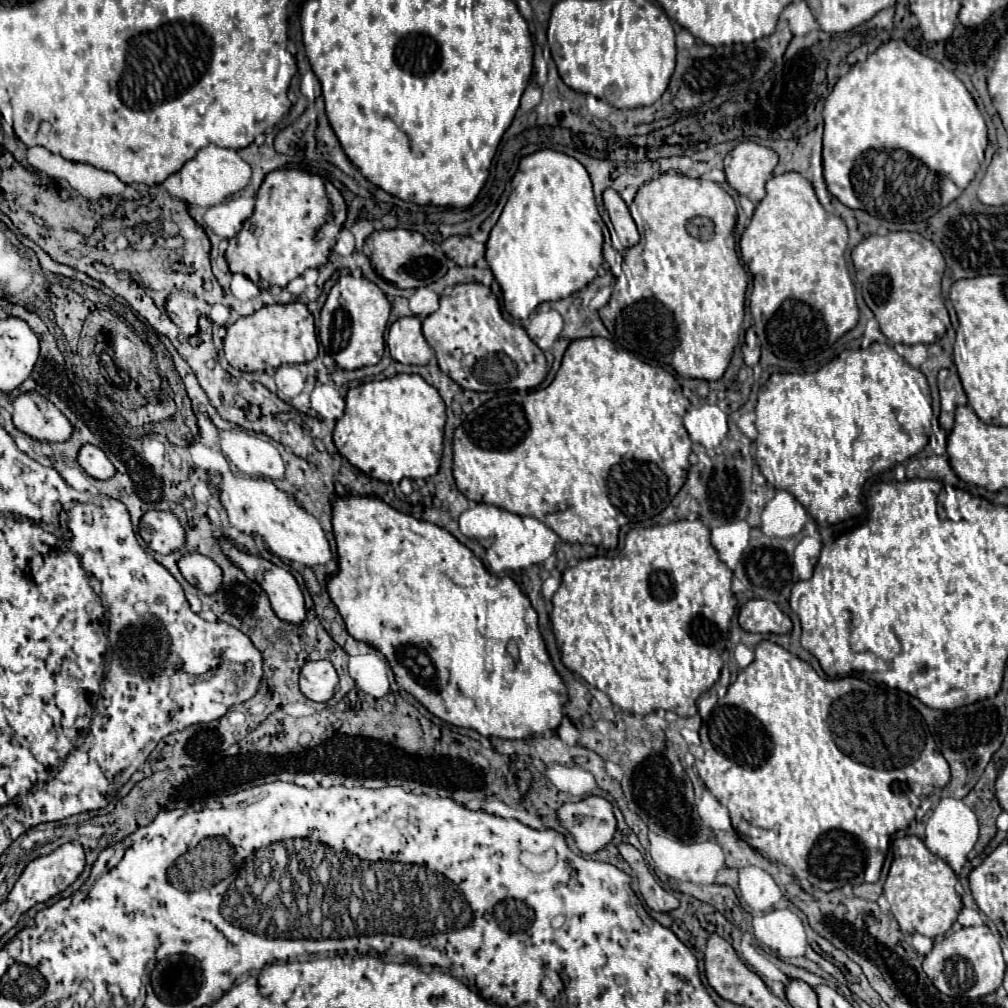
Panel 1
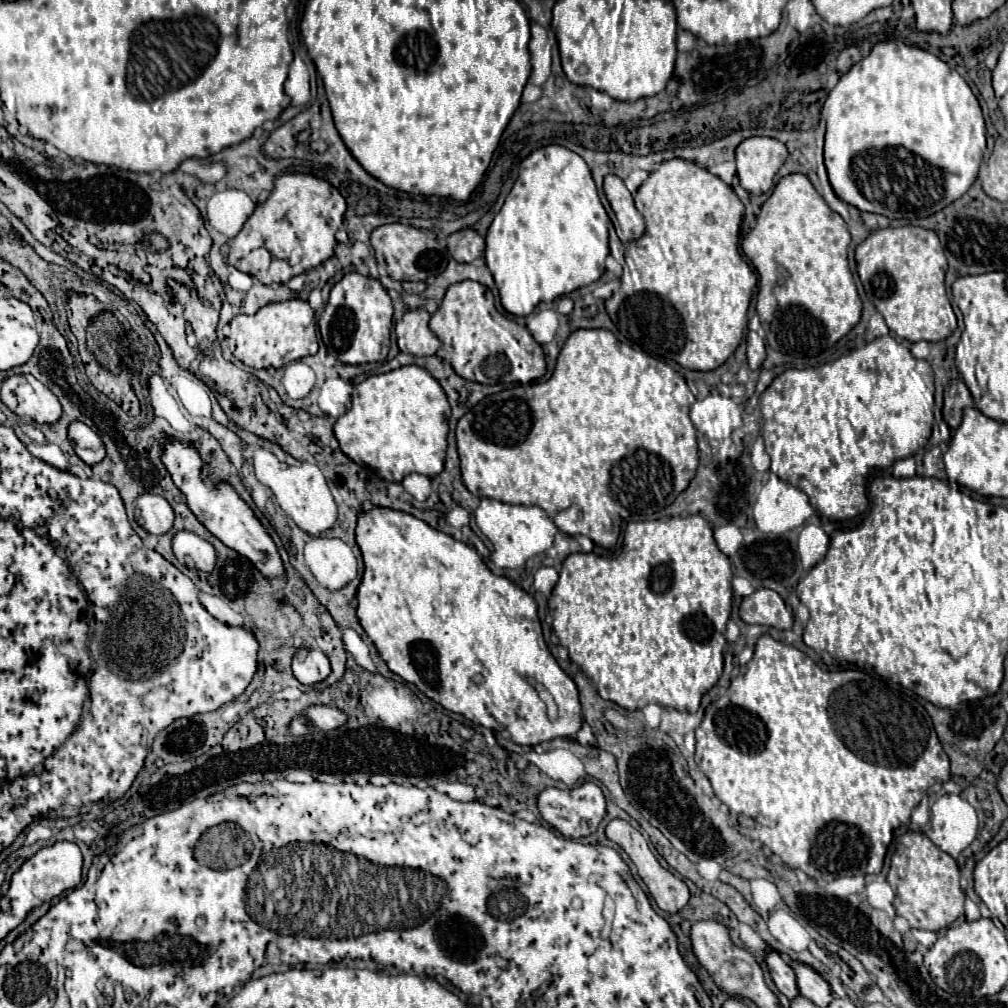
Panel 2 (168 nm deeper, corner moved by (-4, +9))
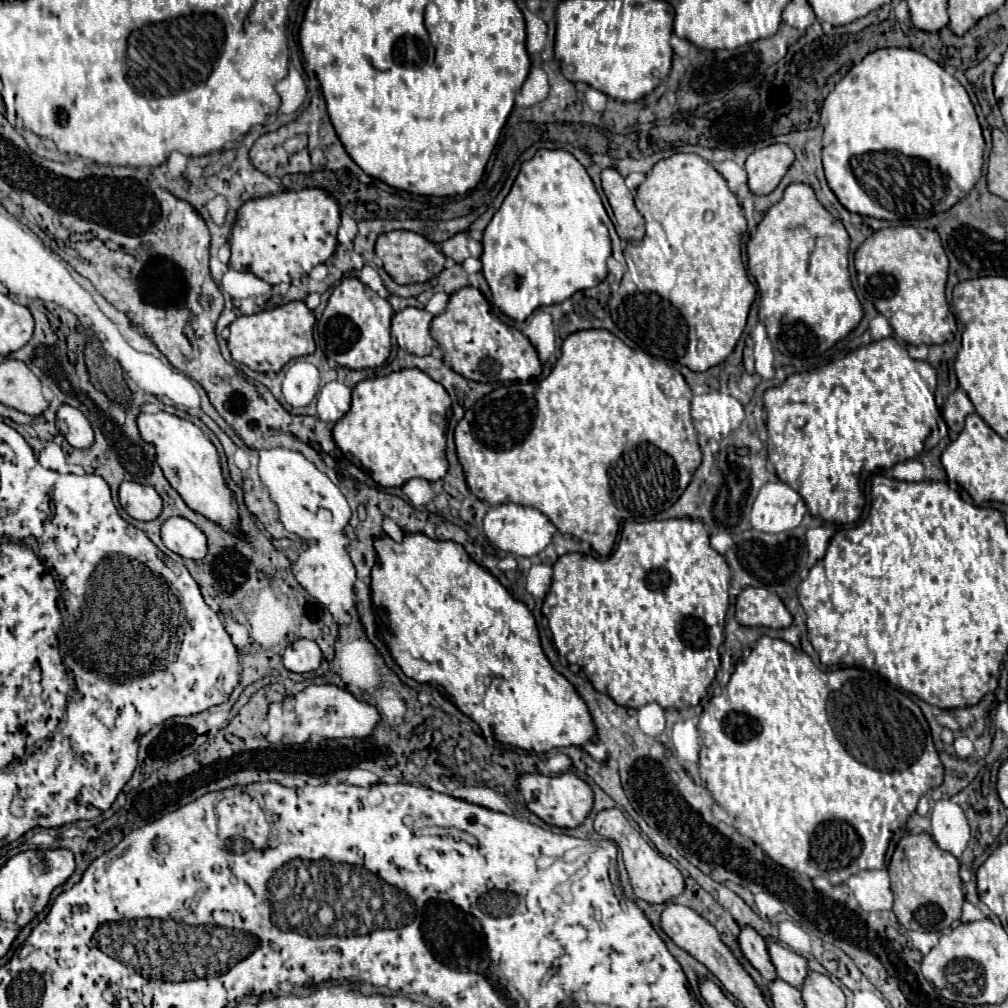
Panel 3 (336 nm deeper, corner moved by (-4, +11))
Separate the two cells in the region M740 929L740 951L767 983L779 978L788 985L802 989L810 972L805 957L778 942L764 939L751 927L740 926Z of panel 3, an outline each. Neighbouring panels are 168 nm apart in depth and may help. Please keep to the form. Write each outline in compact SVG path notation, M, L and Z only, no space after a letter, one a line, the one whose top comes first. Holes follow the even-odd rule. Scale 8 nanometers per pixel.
M740 926L741 932L738 937L740 951L749 963L762 975L766 982L778 979L775 965L771 961L767 942L755 929Z
M766 940L766 942L777 977L786 981L788 985L802 989L805 980L809 978L810 967L807 959L778 942L772 942L772 940Z

